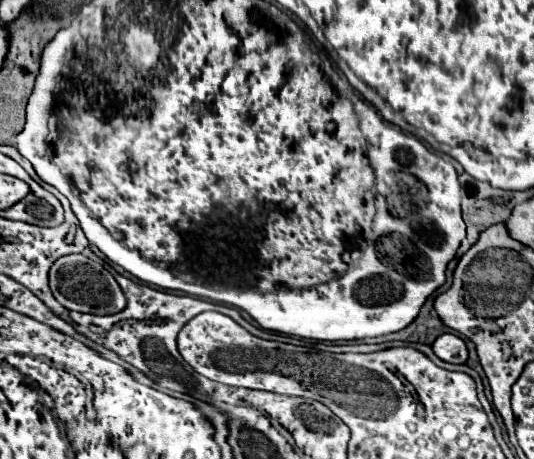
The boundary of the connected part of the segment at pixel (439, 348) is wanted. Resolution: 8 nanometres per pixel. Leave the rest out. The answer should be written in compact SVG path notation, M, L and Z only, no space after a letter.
M454 333L440 335L432 343L432 349L442 361L448 361L448 363L466 363L466 359L468 359L468 349L466 349L464 339Z

